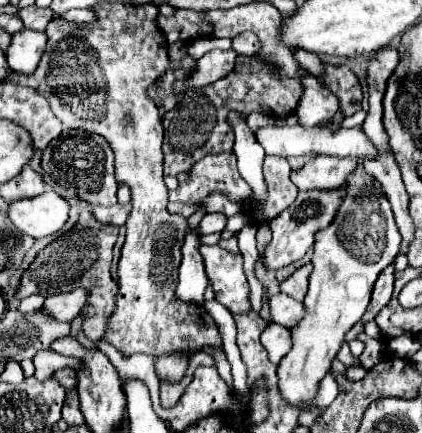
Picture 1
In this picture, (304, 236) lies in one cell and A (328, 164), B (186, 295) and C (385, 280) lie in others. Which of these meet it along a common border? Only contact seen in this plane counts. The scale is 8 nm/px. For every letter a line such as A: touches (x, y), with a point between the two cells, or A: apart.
A: touches (320, 189)
B: apart
C: apart

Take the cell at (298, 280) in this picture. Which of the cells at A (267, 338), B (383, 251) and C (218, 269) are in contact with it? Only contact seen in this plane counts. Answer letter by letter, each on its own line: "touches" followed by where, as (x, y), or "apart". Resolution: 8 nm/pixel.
A: apart
B: touches (308, 281)
C: apart

